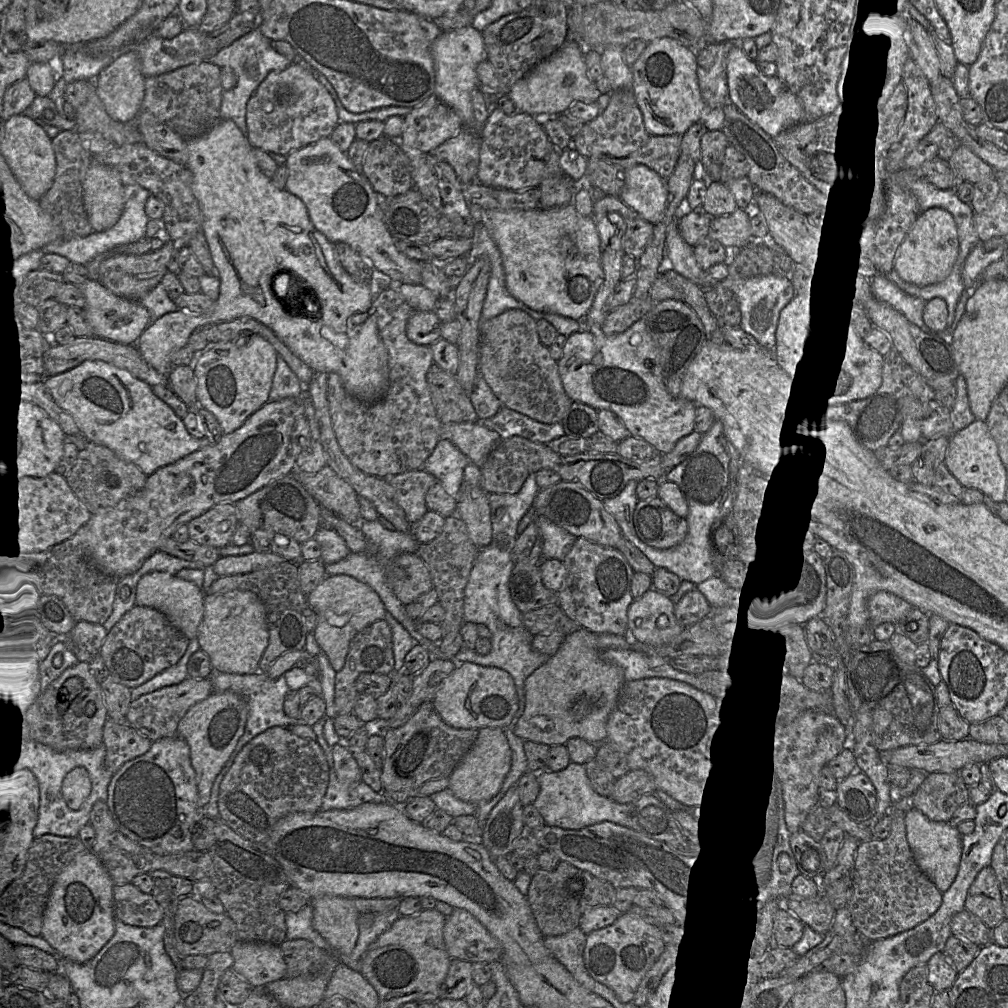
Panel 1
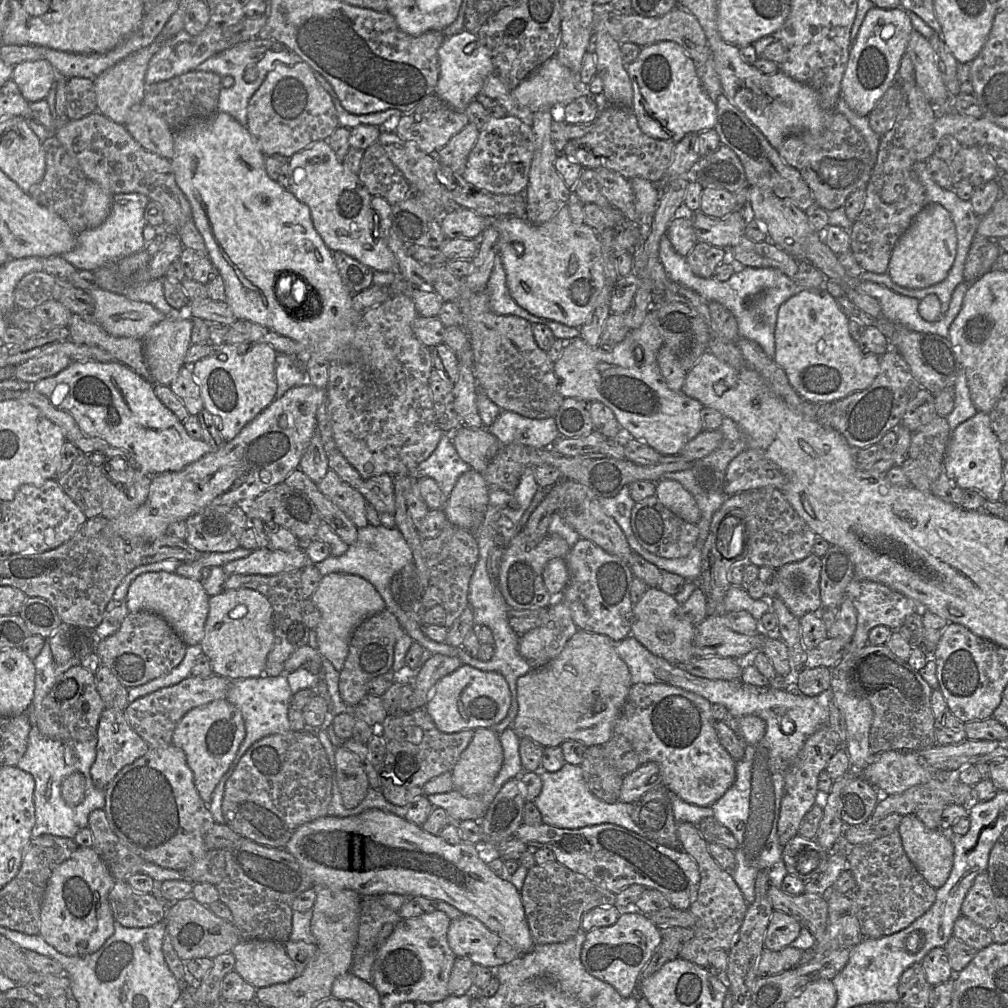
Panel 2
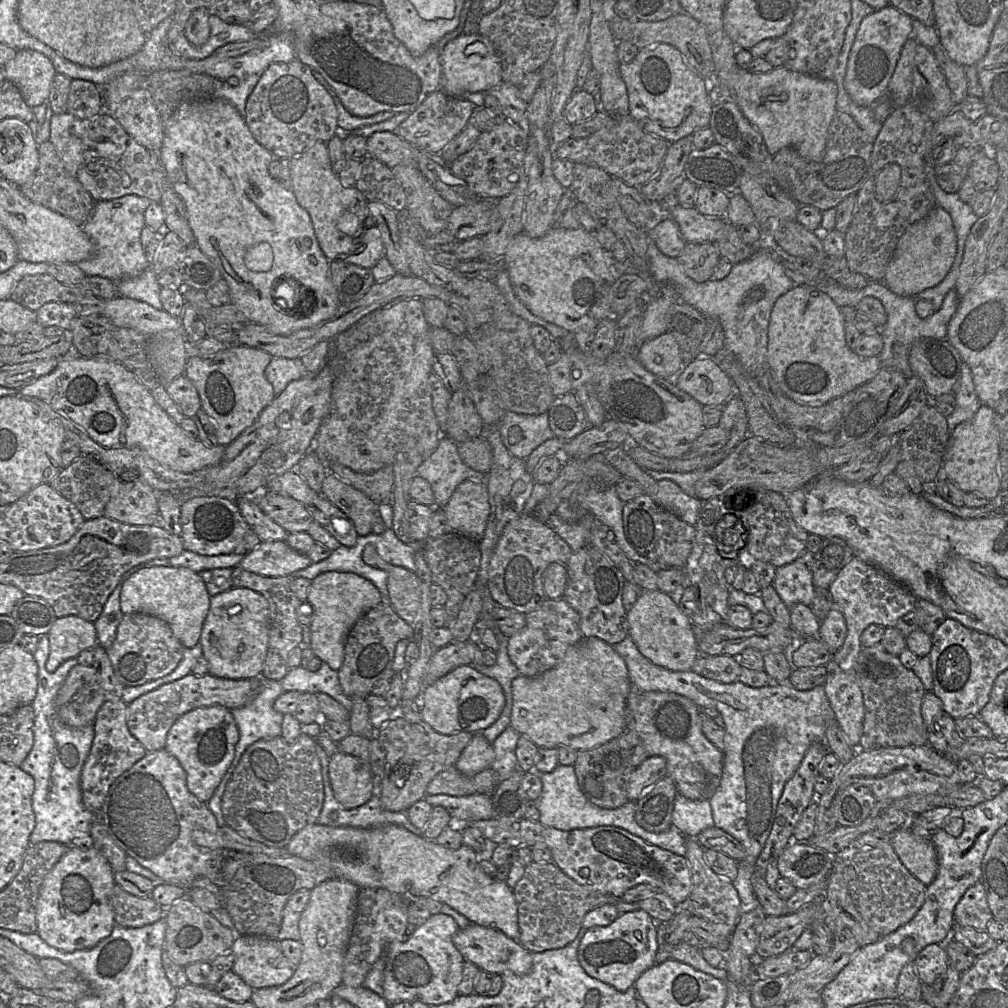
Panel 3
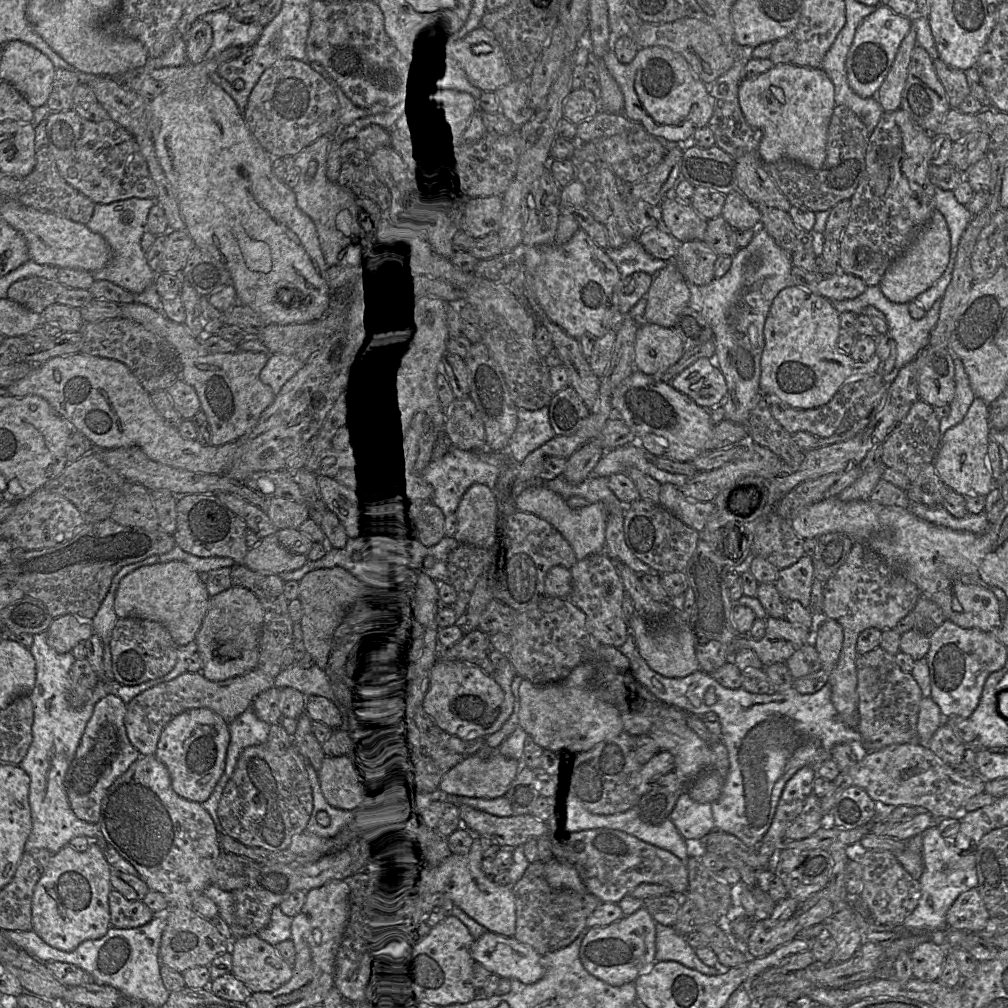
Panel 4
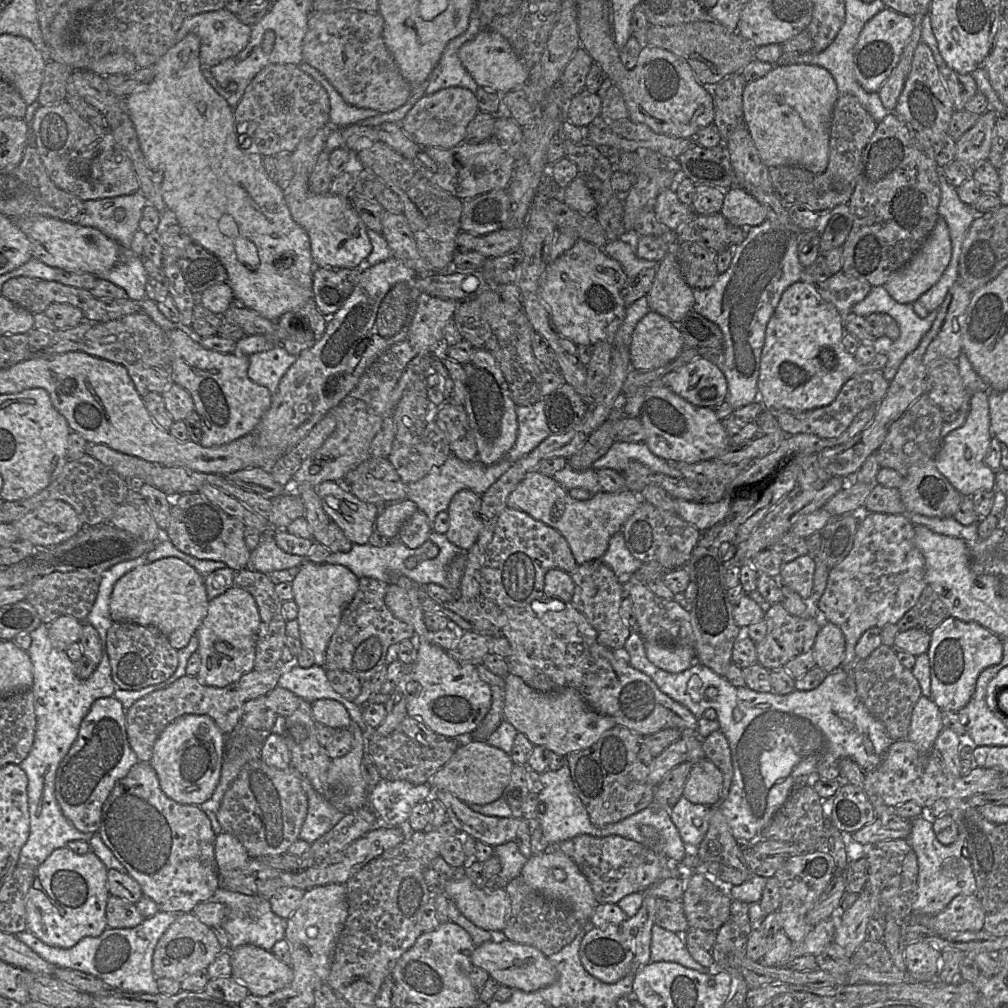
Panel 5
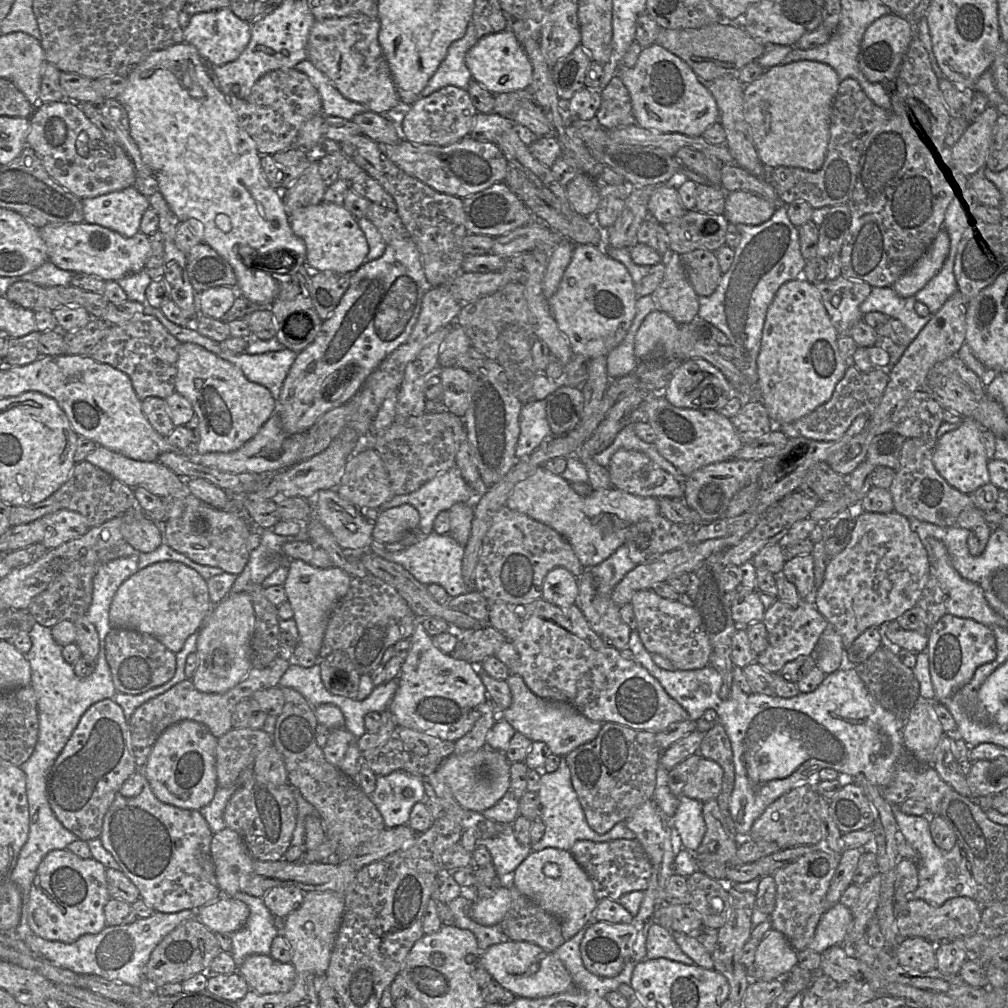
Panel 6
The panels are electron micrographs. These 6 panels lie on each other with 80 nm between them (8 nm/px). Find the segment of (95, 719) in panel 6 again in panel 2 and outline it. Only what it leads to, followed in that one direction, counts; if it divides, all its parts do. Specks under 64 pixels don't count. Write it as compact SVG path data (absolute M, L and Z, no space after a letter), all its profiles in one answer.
M105 708L97 727L96 758L90 768L94 786L105 790L123 767L145 755L149 749L149 745L130 727L125 717L125 710Z

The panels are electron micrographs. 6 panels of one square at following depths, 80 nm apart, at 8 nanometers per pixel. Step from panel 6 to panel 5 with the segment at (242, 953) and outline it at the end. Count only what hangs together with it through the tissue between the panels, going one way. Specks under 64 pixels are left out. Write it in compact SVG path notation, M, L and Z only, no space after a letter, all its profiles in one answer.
M218 888L210 899L228 907L228 917L223 922L230 941L230 951L239 946L251 944L266 951L272 951L274 944L285 938L286 920L273 913L269 900L258 895L245 895Z

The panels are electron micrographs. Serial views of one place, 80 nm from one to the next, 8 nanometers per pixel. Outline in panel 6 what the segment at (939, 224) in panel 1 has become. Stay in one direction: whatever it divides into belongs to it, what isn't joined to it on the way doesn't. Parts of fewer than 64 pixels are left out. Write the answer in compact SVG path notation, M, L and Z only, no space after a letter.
M941 229L923 256L891 288L903 298L914 297L941 270L949 248L949 236Z

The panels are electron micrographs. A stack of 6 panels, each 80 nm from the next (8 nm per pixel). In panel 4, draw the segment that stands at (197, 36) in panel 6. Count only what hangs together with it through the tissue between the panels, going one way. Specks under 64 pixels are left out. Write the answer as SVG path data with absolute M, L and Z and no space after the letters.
M230 9L208 12L200 18L212 28L212 43L204 59L212 59L228 47L245 47L257 42L264 27L257 22L243 24L238 22Z

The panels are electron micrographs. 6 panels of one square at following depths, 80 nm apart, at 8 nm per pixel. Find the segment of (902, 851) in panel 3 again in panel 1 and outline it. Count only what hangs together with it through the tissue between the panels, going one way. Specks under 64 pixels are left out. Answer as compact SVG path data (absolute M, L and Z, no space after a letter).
M914 807L905 813L906 838L920 870L944 893L954 882L962 855L962 835L949 822L934 822Z

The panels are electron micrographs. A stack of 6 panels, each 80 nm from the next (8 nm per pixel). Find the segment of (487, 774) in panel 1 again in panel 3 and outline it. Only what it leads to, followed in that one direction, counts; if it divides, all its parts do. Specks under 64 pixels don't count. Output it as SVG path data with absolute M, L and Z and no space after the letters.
M473 733L473 738L461 753L455 767L462 774L473 776L485 769L491 768L495 759L492 744L482 735Z

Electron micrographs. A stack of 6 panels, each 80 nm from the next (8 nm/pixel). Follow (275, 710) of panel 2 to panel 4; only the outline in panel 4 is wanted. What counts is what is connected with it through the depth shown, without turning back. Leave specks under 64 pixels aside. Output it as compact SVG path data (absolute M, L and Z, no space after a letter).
M249 706L229 724L230 740L226 752L225 768L214 789L224 789L245 748L266 743L270 727L270 724L257 718L252 706Z

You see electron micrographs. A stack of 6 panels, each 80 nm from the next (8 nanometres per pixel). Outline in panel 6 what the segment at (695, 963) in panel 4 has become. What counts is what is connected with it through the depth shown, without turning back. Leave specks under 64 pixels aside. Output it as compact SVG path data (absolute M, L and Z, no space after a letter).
M653 923L648 930L646 950L646 959L666 958L686 965L695 964L681 950L672 933L658 923Z

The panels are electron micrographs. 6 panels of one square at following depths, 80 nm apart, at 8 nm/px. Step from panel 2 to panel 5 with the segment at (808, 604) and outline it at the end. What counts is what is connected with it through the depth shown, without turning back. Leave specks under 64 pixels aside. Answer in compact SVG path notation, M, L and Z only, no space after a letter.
M811 554L802 555L793 561L784 563L779 574L779 582L798 593L809 602L813 592L815 558Z

